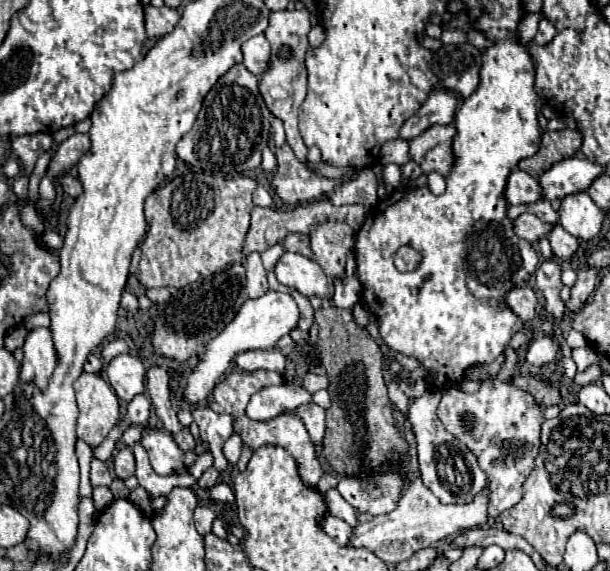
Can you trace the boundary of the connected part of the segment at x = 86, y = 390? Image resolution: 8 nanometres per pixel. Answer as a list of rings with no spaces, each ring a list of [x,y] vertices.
[[[86,373],[74,383],[76,401],[78,401],[78,439],[84,439],[90,447],[98,447],[110,429],[118,423],[118,397],[108,381],[96,373]]]

